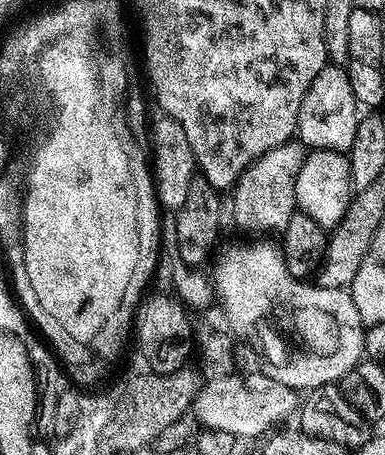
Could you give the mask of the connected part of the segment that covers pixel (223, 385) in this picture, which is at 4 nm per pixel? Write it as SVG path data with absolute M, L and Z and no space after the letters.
M231 375L214 378L199 386L191 412L201 422L203 428L214 431L230 431L237 439L260 437L267 429L275 427L279 421L293 416L297 410L297 390L278 383L267 375Z

